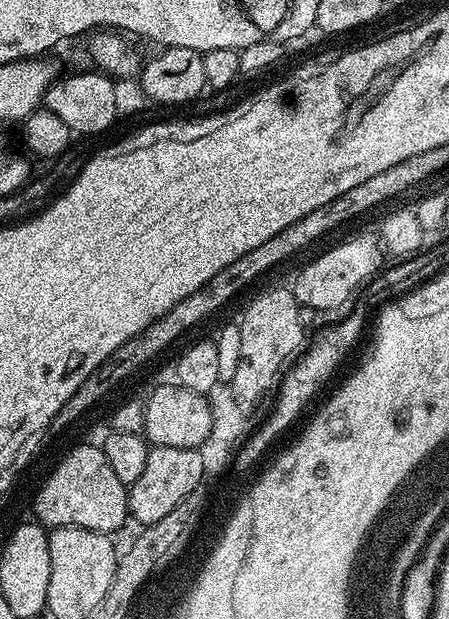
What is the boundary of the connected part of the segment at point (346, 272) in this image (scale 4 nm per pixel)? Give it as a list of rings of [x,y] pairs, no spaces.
[[[360,236],[357,240],[348,240],[337,248],[321,254],[317,260],[312,260],[296,276],[296,284],[291,285],[292,293],[296,295],[296,301],[305,309],[312,308],[315,304],[321,304],[324,308],[336,308],[344,304],[352,296],[352,291],[363,285],[380,267],[382,248],[375,239],[368,236]]]

